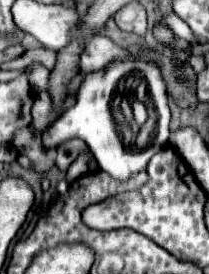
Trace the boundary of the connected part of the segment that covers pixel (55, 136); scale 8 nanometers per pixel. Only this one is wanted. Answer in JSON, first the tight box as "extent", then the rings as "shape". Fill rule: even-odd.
{"extent":[42,54,170,182],"shape":[[[138,54],[134,62],[118,62],[118,66],[102,70],[102,74],[86,74],[78,88],[76,104],[52,122],[52,126],[42,134],[42,142],[46,148],[56,148],[70,138],[80,138],[98,160],[102,172],[118,182],[126,182],[134,174],[146,170],[150,158],[164,148],[170,136],[168,124],[168,94],[160,70],[146,54]],[[134,100],[140,100],[146,106],[146,120],[142,124],[136,124],[134,120],[128,122],[122,116],[122,102],[130,102],[130,112],[134,114]]]}

